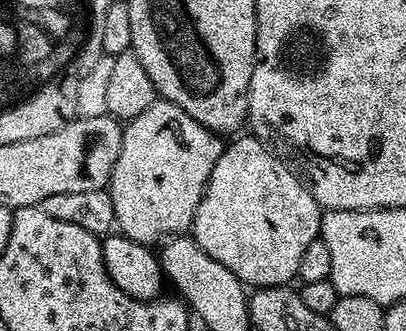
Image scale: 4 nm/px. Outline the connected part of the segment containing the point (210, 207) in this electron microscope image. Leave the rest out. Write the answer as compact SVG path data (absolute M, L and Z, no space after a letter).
M246 136L222 149L193 217L191 237L246 287L283 286L298 277L303 254L319 238L322 213L308 185L258 138Z

